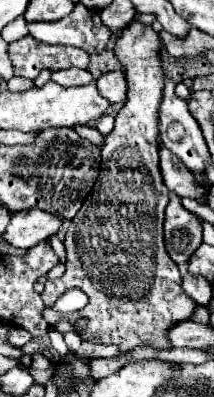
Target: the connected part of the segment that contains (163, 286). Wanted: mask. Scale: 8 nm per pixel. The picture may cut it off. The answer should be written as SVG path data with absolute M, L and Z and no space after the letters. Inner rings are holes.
M132 20L116 38L114 54L118 62L124 66L124 74L128 80L128 98L122 110L116 116L116 124L112 132L106 136L102 146L102 166L100 176L84 200L78 214L68 222L66 230L66 254L68 264L62 278L48 280L42 292L42 300L46 304L44 318L48 324L68 320L76 324L78 320L86 320L86 326L78 332L82 340L96 342L96 344L116 344L120 354L132 352L138 346L152 346L156 350L170 350L172 344L166 332L182 322L190 320L196 302L184 294L182 290L182 276L178 266L170 260L164 248L164 210L170 200L168 188L162 184L160 168L158 168L158 108L162 102L162 88L164 88L164 72L160 64L160 50L162 40L160 34L152 28L152 24L142 24ZM70 288L80 288L88 296L88 304L72 314L58 314L54 312L56 300Z

